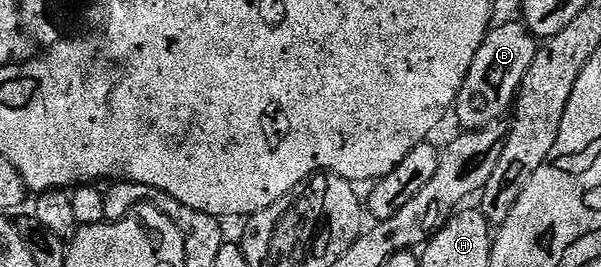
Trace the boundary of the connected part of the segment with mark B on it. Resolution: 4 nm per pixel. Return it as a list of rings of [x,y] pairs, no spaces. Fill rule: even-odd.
[[[522,22],[492,26],[485,41],[481,41],[481,49],[477,49],[473,65],[469,65],[465,85],[461,85],[461,93],[455,99],[453,109],[463,129],[476,131],[500,122],[512,110],[519,86],[523,83],[525,73],[529,73],[529,65],[533,65],[533,57],[539,48],[535,36]]]

